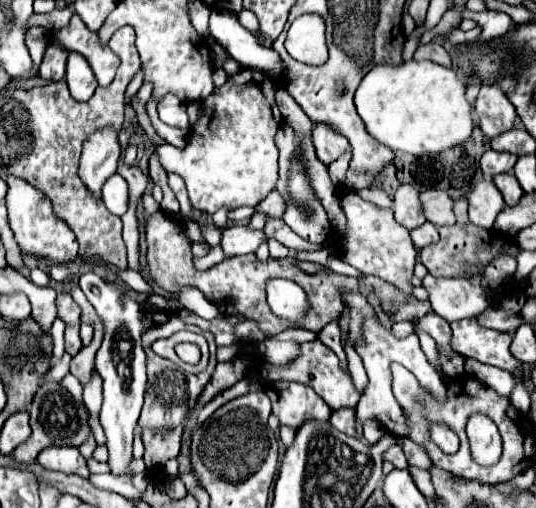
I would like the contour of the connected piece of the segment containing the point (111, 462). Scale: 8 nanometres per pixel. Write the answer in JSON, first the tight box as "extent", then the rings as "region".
{"extent":[78,274,152,492],"region":[[[82,274],[78,280],[80,290],[86,294],[88,302],[96,308],[98,316],[104,322],[104,340],[96,352],[96,370],[104,380],[104,404],[100,412],[100,424],[106,432],[108,446],[108,466],[116,476],[130,476],[136,490],[144,492],[152,476],[148,470],[134,474],[130,472],[132,460],[132,442],[136,432],[136,422],[140,416],[140,408],[146,392],[146,354],[142,350],[142,308],[134,302],[134,298],[126,296],[126,288],[120,282],[106,282],[98,274]]]}

